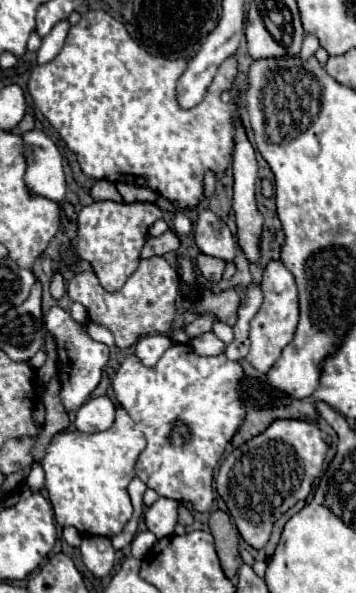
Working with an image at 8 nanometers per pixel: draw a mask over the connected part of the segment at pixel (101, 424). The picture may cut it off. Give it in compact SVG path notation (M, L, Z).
M103 395L89 399L81 409L77 409L75 427L83 433L107 431L115 421L115 403Z

